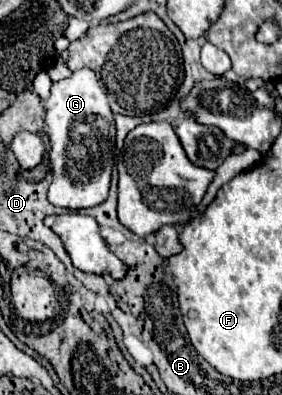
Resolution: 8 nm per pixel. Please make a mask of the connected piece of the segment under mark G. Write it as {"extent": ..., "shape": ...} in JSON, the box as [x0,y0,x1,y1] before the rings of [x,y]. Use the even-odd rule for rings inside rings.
{"extent":[44,68,116,210],"shape":[[[80,68],[70,78],[54,82],[50,88],[50,96],[44,100],[44,110],[46,110],[44,134],[48,136],[50,142],[48,160],[52,172],[48,202],[56,208],[70,208],[70,210],[82,210],[82,208],[92,208],[102,204],[108,196],[108,186],[110,186],[116,128],[114,128],[114,114],[108,106],[108,98],[104,90],[98,84],[96,74],[90,72],[90,68]]]}

